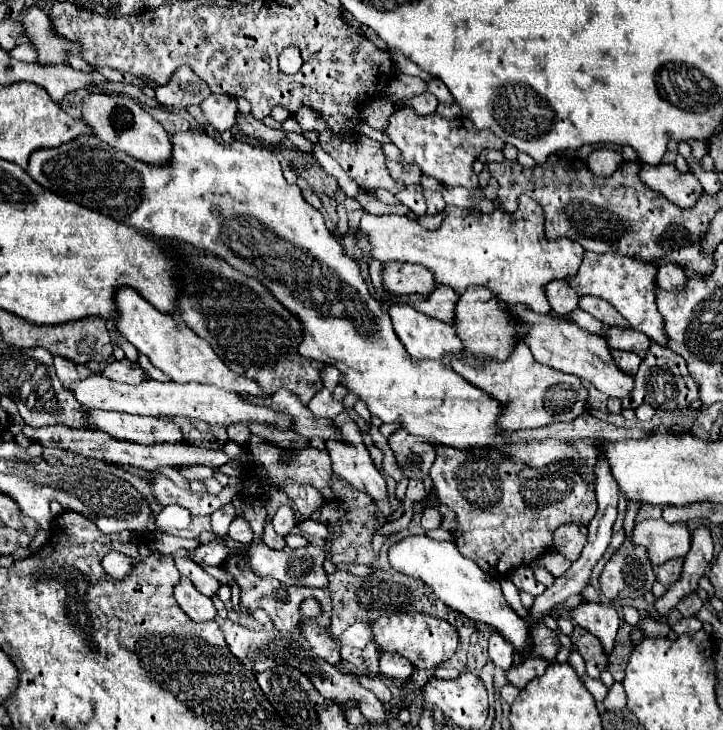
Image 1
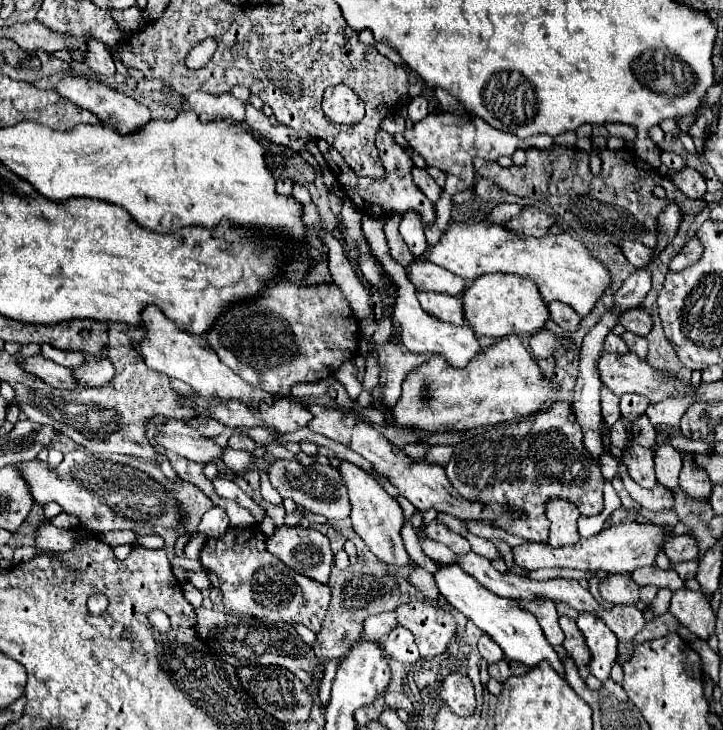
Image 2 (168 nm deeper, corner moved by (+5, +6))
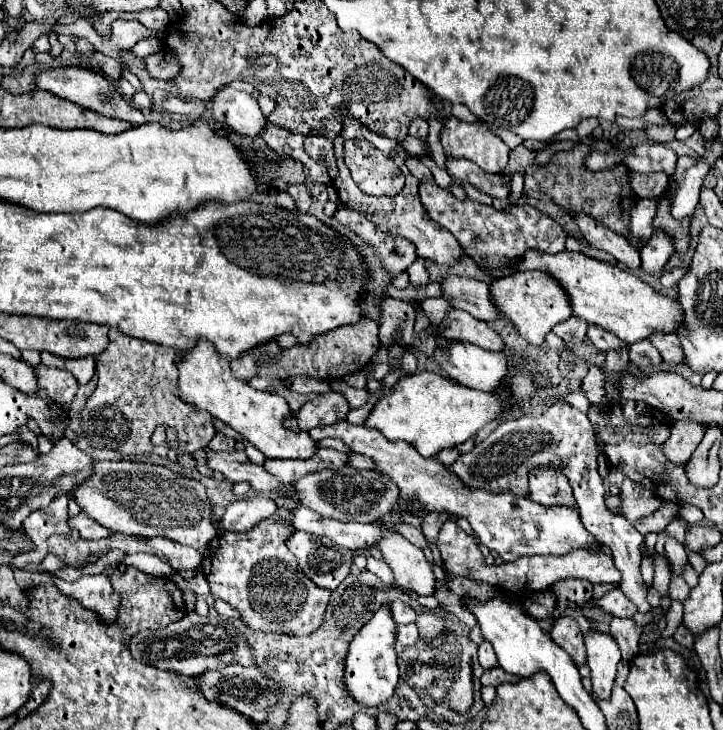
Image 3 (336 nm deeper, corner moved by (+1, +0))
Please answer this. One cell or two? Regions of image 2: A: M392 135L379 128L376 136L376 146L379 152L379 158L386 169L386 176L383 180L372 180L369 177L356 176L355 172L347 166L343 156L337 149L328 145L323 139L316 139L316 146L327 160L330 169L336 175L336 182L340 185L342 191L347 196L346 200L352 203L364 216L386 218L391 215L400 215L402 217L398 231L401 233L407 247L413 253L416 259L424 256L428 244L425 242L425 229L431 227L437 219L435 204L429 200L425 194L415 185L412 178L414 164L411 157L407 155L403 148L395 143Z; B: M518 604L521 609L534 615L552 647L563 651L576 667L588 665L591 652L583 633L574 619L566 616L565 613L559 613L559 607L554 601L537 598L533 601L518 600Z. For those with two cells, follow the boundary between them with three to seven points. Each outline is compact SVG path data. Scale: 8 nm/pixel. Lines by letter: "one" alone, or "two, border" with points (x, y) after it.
A: two, border (402, 218), (409, 211), (413, 211), (418, 216), (424, 229)
B: two, border (561, 614), (557, 619), (563, 634), (561, 650)

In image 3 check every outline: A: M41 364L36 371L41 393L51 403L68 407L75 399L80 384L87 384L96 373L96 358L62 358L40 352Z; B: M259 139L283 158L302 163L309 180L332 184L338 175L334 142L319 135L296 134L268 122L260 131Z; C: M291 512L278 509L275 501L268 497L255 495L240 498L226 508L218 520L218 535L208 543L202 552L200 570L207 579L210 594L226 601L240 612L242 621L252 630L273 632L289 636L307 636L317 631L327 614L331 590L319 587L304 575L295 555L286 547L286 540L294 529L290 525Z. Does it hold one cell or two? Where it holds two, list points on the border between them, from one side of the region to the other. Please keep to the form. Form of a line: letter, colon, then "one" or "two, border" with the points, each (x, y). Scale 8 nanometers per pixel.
A: two, border (41, 364), (68, 370), (79, 384)
B: one
C: two, border (278, 510), (257, 522), (248, 530), (225, 531), (222, 534), (218, 534)

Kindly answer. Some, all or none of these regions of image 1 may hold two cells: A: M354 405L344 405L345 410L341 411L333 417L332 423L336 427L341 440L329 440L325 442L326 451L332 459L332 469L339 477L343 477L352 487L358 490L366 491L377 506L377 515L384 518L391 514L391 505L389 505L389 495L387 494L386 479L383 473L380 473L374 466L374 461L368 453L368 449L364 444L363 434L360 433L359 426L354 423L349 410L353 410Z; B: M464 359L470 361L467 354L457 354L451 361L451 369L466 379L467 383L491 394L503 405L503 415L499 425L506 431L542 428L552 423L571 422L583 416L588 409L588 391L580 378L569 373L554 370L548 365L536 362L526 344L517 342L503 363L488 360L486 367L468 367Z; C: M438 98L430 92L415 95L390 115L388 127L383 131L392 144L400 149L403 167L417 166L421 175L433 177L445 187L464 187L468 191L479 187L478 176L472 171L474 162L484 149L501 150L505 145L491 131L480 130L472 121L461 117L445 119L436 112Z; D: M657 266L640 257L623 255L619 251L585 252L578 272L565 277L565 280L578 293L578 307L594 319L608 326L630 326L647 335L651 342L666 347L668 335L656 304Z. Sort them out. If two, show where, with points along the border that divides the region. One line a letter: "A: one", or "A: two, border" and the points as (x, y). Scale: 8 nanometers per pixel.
A: one
B: one
C: two, border (406, 103), (419, 114), (435, 112)
D: two, border (579, 296), (593, 295), (607, 300), (629, 325)

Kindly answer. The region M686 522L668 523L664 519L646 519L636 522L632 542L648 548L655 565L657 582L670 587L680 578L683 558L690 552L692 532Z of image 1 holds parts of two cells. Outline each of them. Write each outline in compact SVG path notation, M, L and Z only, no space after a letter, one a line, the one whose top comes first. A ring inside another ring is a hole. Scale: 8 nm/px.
M661 518L636 522L632 542L648 548L650 560L655 566L674 558L685 558L692 543L692 532L686 524L668 523Z
M674 558L670 561L655 566L655 575L657 582L663 587L670 587L680 578L683 569L683 558Z

